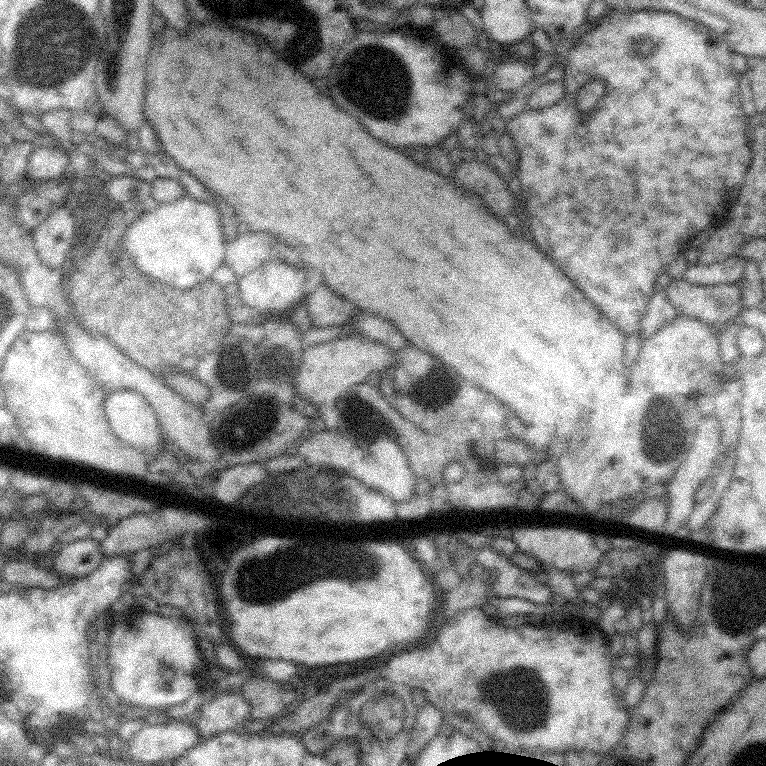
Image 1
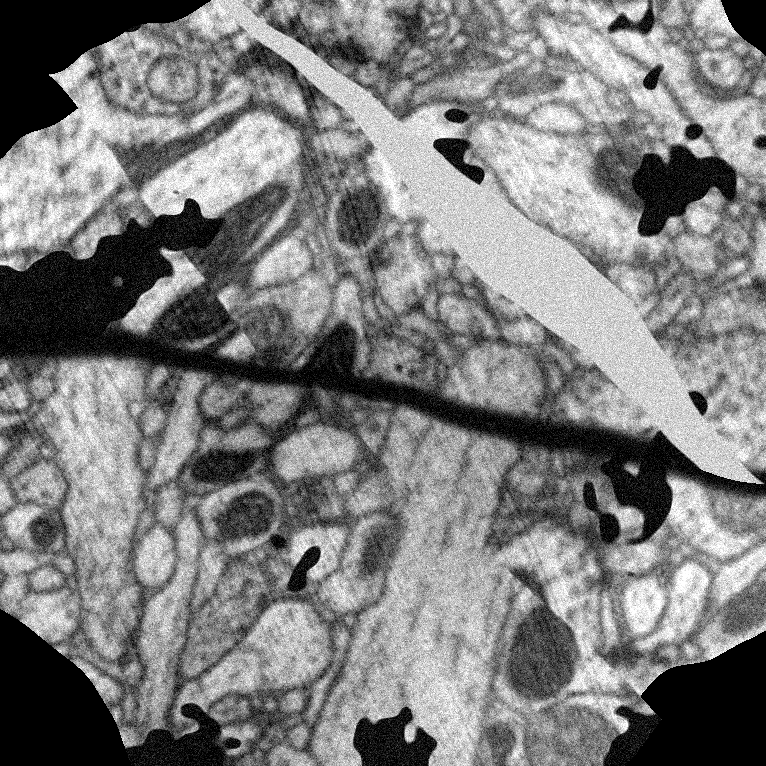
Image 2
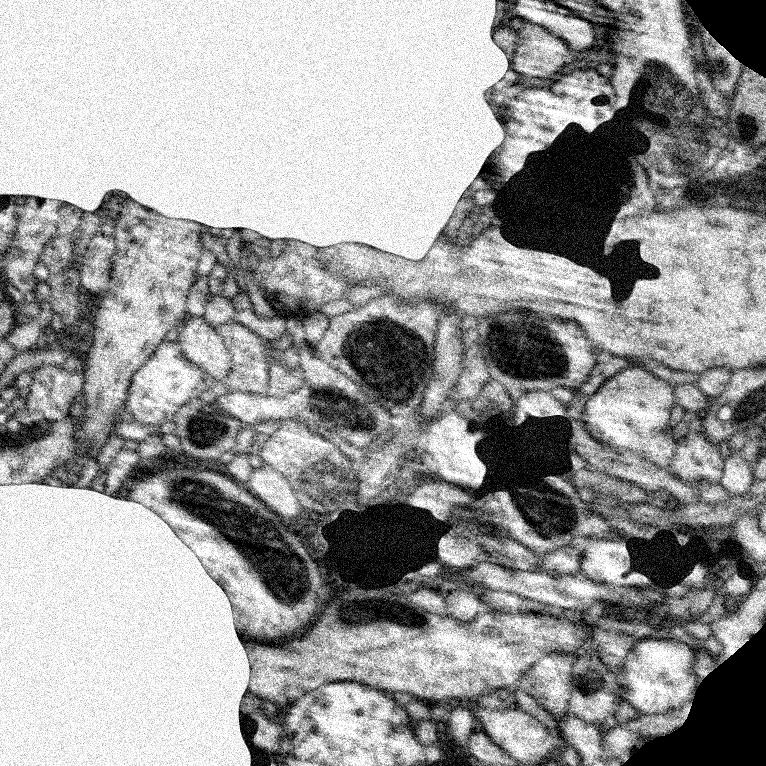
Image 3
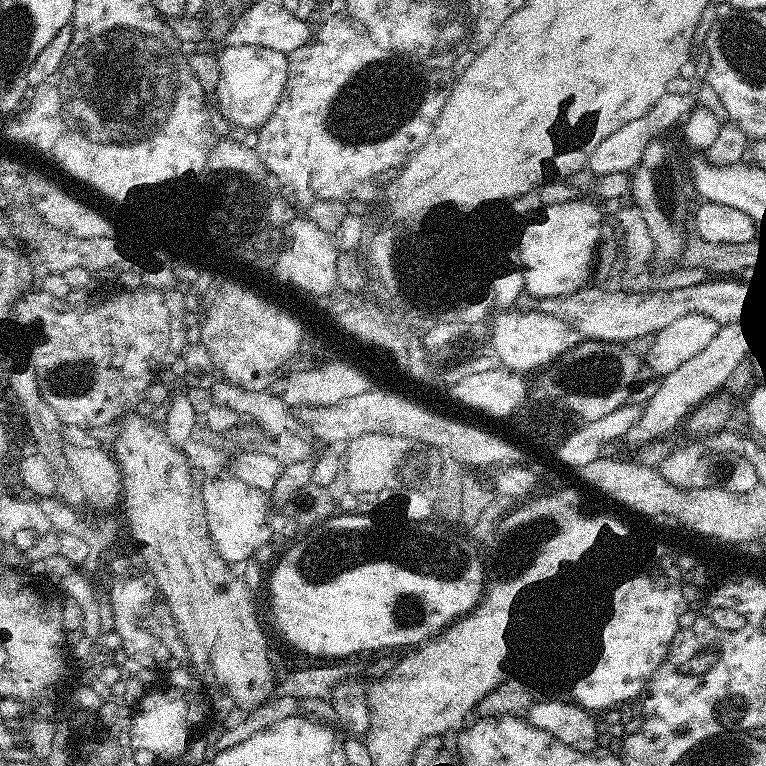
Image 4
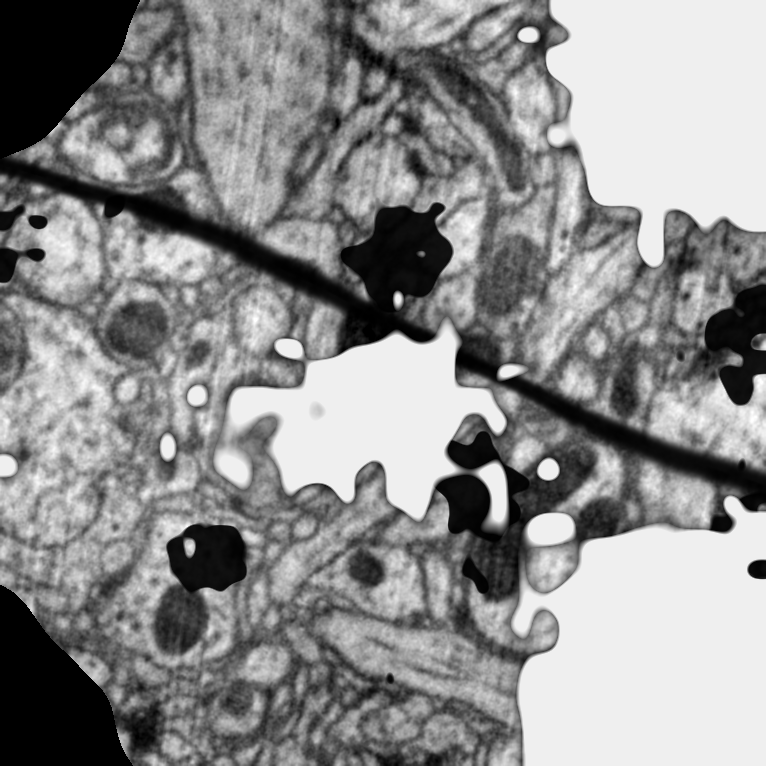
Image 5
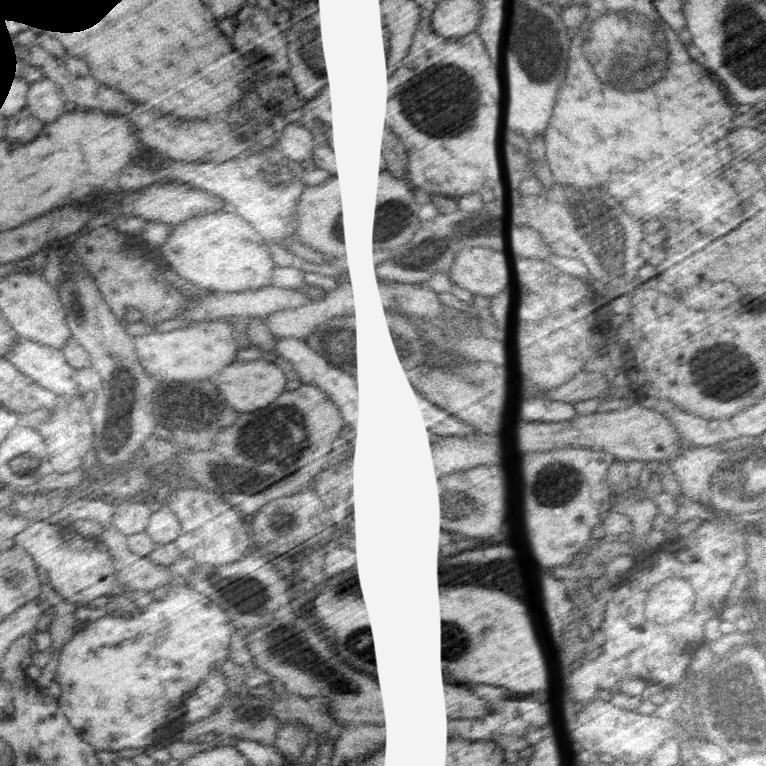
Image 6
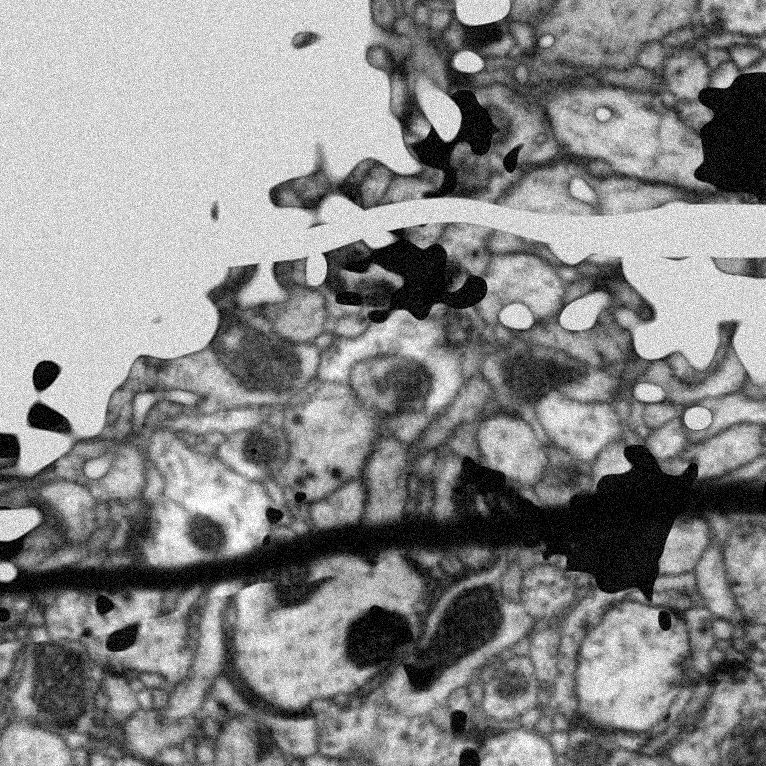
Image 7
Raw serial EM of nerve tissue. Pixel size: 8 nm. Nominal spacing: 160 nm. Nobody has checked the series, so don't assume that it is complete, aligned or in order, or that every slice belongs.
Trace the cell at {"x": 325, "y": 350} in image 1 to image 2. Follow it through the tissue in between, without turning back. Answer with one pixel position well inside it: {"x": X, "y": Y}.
{"x": 317, "y": 449}

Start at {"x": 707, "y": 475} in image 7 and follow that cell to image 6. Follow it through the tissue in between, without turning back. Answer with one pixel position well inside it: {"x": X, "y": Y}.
{"x": 14, "y": 392}

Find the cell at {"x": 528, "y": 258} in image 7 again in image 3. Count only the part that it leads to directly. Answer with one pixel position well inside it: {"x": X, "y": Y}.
{"x": 630, "y": 412}

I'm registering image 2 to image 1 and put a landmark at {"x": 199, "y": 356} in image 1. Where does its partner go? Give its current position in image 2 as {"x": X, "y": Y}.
{"x": 240, "y": 545}

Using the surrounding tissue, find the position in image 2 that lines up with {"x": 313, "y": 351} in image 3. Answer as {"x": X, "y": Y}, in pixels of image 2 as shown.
{"x": 391, "y": 356}

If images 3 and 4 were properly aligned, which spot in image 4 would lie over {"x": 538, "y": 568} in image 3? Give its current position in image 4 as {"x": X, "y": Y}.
{"x": 615, "y": 419}

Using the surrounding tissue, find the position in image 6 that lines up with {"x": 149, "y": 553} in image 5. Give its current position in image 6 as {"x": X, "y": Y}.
{"x": 698, "y": 312}

